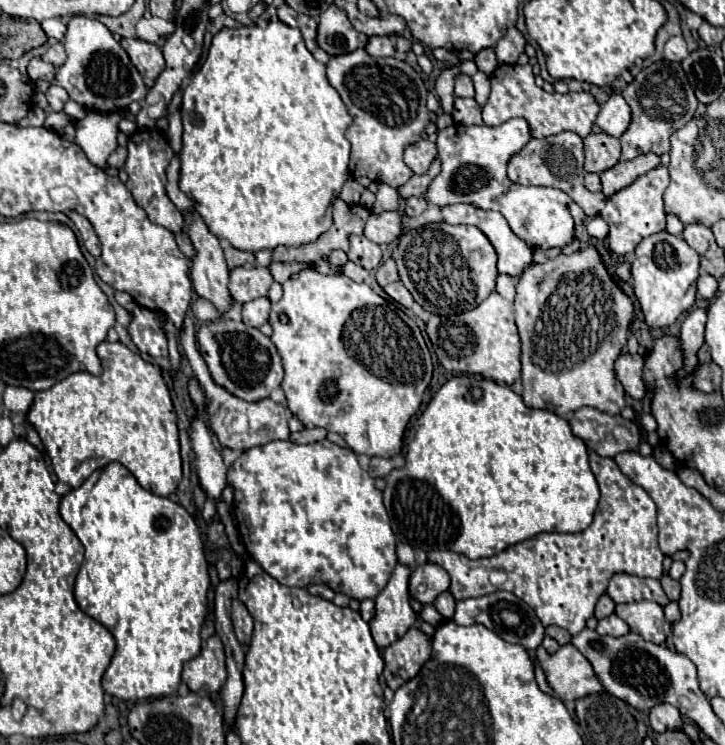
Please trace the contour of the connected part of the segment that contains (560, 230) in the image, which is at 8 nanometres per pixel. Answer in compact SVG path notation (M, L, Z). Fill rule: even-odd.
M509 119L497 127L489 127L489 125L459 125L453 123L447 129L439 131L439 139L437 139L437 147L439 147L439 157L441 157L441 173L429 183L427 189L427 199L429 203L437 205L437 207L447 207L447 205L455 205L455 203L467 203L467 205L475 205L483 211L499 211L509 227L513 229L515 235L519 235L521 239L525 239L527 243L531 243L533 247L539 249L553 249L553 247L565 247L573 241L575 235L575 223L573 217L569 213L569 195L559 191L559 189L549 189L549 187L523 187L513 183L507 177L507 161L519 151L523 149L523 145L531 139L529 127L525 119Z

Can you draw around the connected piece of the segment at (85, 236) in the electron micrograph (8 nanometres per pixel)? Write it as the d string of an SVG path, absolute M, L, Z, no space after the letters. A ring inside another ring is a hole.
M69 211L67 217L69 217L69 219L75 223L75 227L79 229L79 235L81 235L81 239L83 239L85 249L87 249L95 259L99 259L99 257L101 257L101 245L99 245L99 239L97 239L91 223L87 221L87 217L83 217L83 215L75 213L75 211Z

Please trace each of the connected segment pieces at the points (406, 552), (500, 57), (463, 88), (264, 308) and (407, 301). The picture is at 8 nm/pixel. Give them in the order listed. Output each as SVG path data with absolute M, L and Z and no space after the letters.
M397 543L397 557L401 563L407 563L411 569L415 567L415 559L413 559L413 549L407 543Z
M511 27L507 31L507 35L495 45L495 53L497 53L497 61L499 63L511 63L515 65L519 55L525 49L525 37L517 27Z
M459 75L457 77L457 81L455 81L455 95L457 97L473 97L475 95L471 77L467 77L467 75Z
M259 297L253 299L249 303L243 305L243 323L247 323L249 327L261 327L269 321L269 299L267 297Z
M395 281L395 283L389 283L385 289L383 289L391 299L395 299L397 303L405 305L405 307L411 307L413 305L413 297L411 293L405 289L405 285L401 281Z

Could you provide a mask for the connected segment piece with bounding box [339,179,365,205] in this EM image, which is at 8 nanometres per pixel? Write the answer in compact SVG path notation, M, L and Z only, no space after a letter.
M347 181L345 185L343 185L343 191L341 191L341 199L345 201L345 203L351 203L351 205L355 205L357 201L359 201L359 195L365 191L365 187L363 185L359 185L357 181Z

